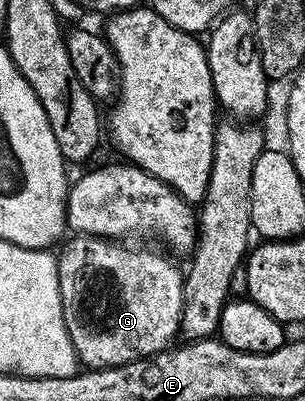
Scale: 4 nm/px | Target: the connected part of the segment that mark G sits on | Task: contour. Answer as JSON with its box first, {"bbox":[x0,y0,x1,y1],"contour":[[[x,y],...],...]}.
{"bbox":[57,236,184,370],"contour":[[[74,236],[71,237],[71,242],[67,241],[65,245],[61,247],[62,254],[59,253],[57,255],[58,259],[58,287],[60,288],[60,300],[62,301],[62,311],[64,312],[64,324],[68,328],[68,336],[72,340],[72,344],[76,348],[76,352],[78,353],[79,363],[83,367],[89,368],[91,370],[99,370],[100,368],[108,368],[109,366],[119,366],[120,364],[128,364],[132,360],[140,360],[141,358],[151,358],[153,354],[159,354],[160,351],[167,349],[179,337],[180,331],[178,329],[178,325],[180,324],[180,316],[182,315],[182,280],[184,277],[183,271],[180,269],[178,271],[178,266],[173,262],[175,259],[171,257],[169,253],[161,254],[158,250],[141,250],[138,246],[126,246],[130,244],[123,244],[118,240],[111,240],[109,238],[91,238],[89,236]]]}

